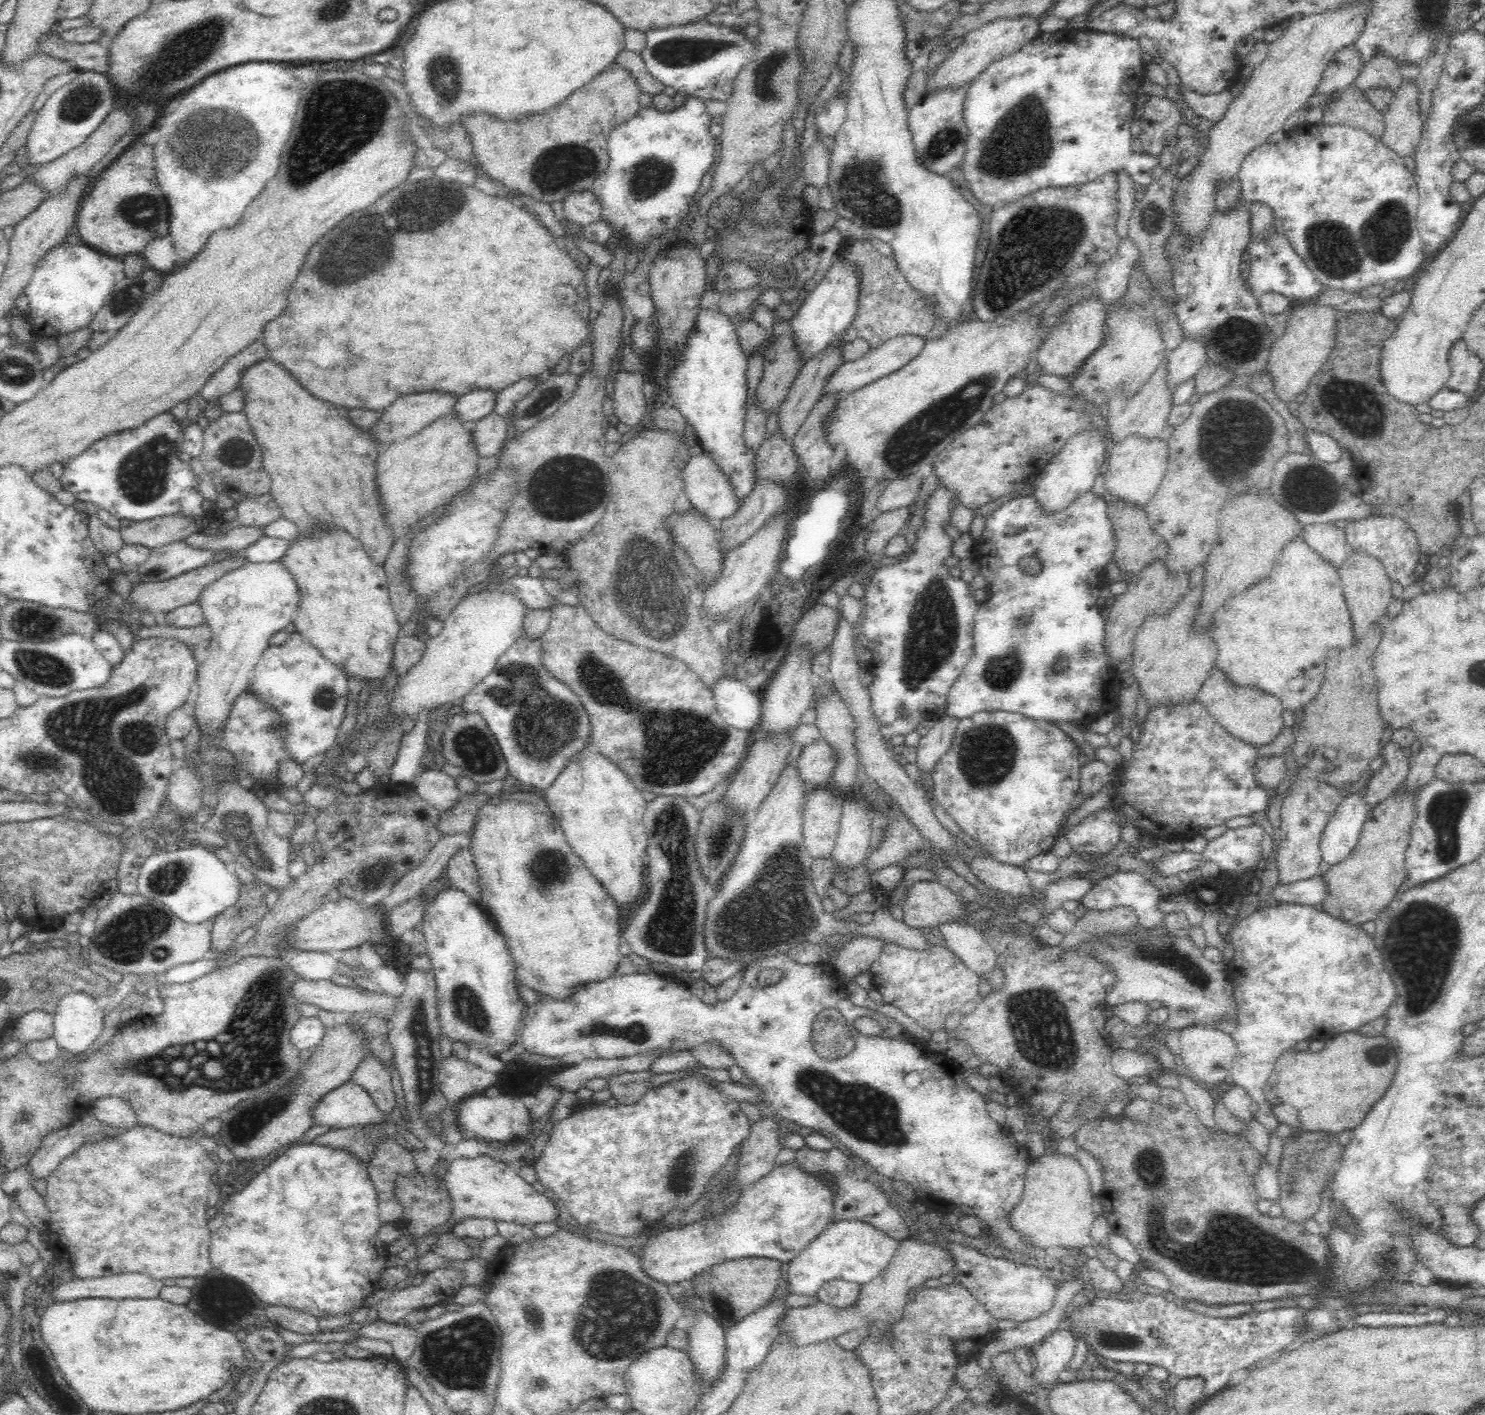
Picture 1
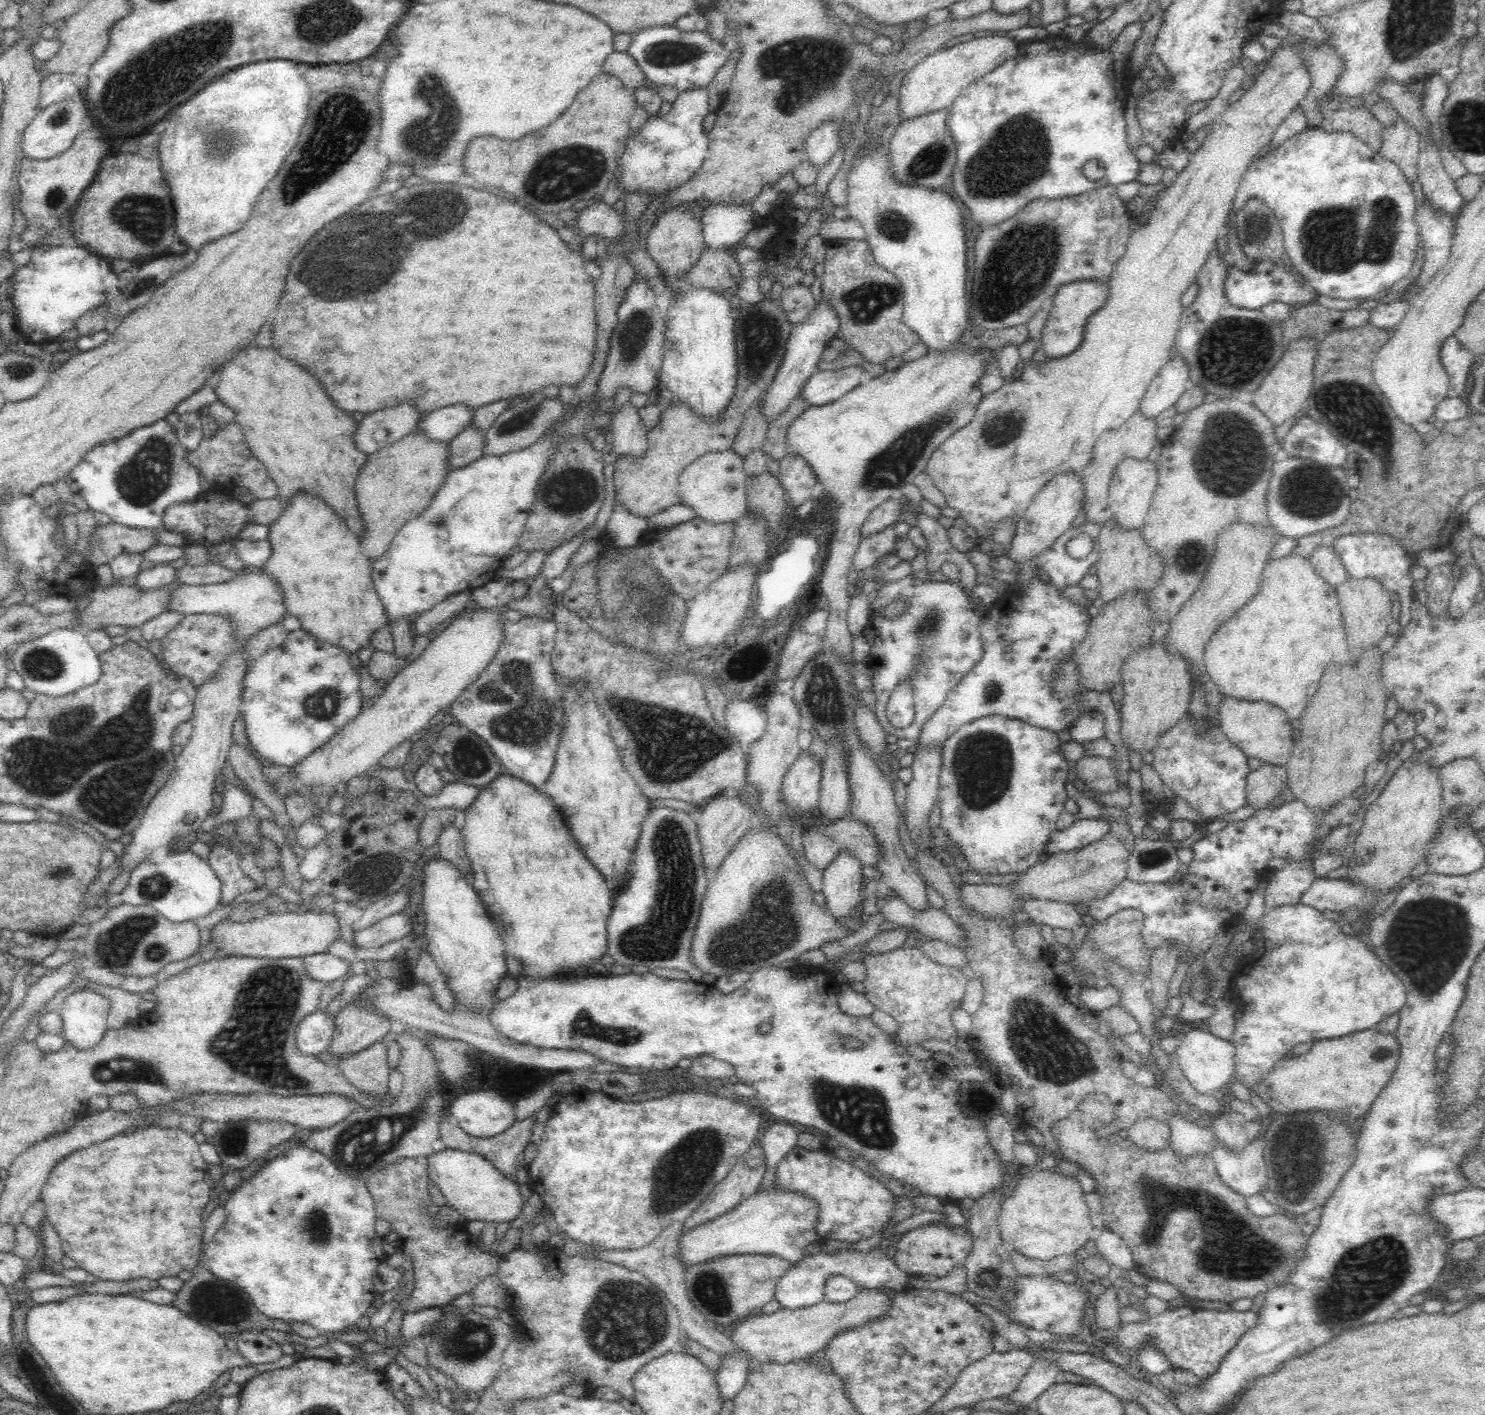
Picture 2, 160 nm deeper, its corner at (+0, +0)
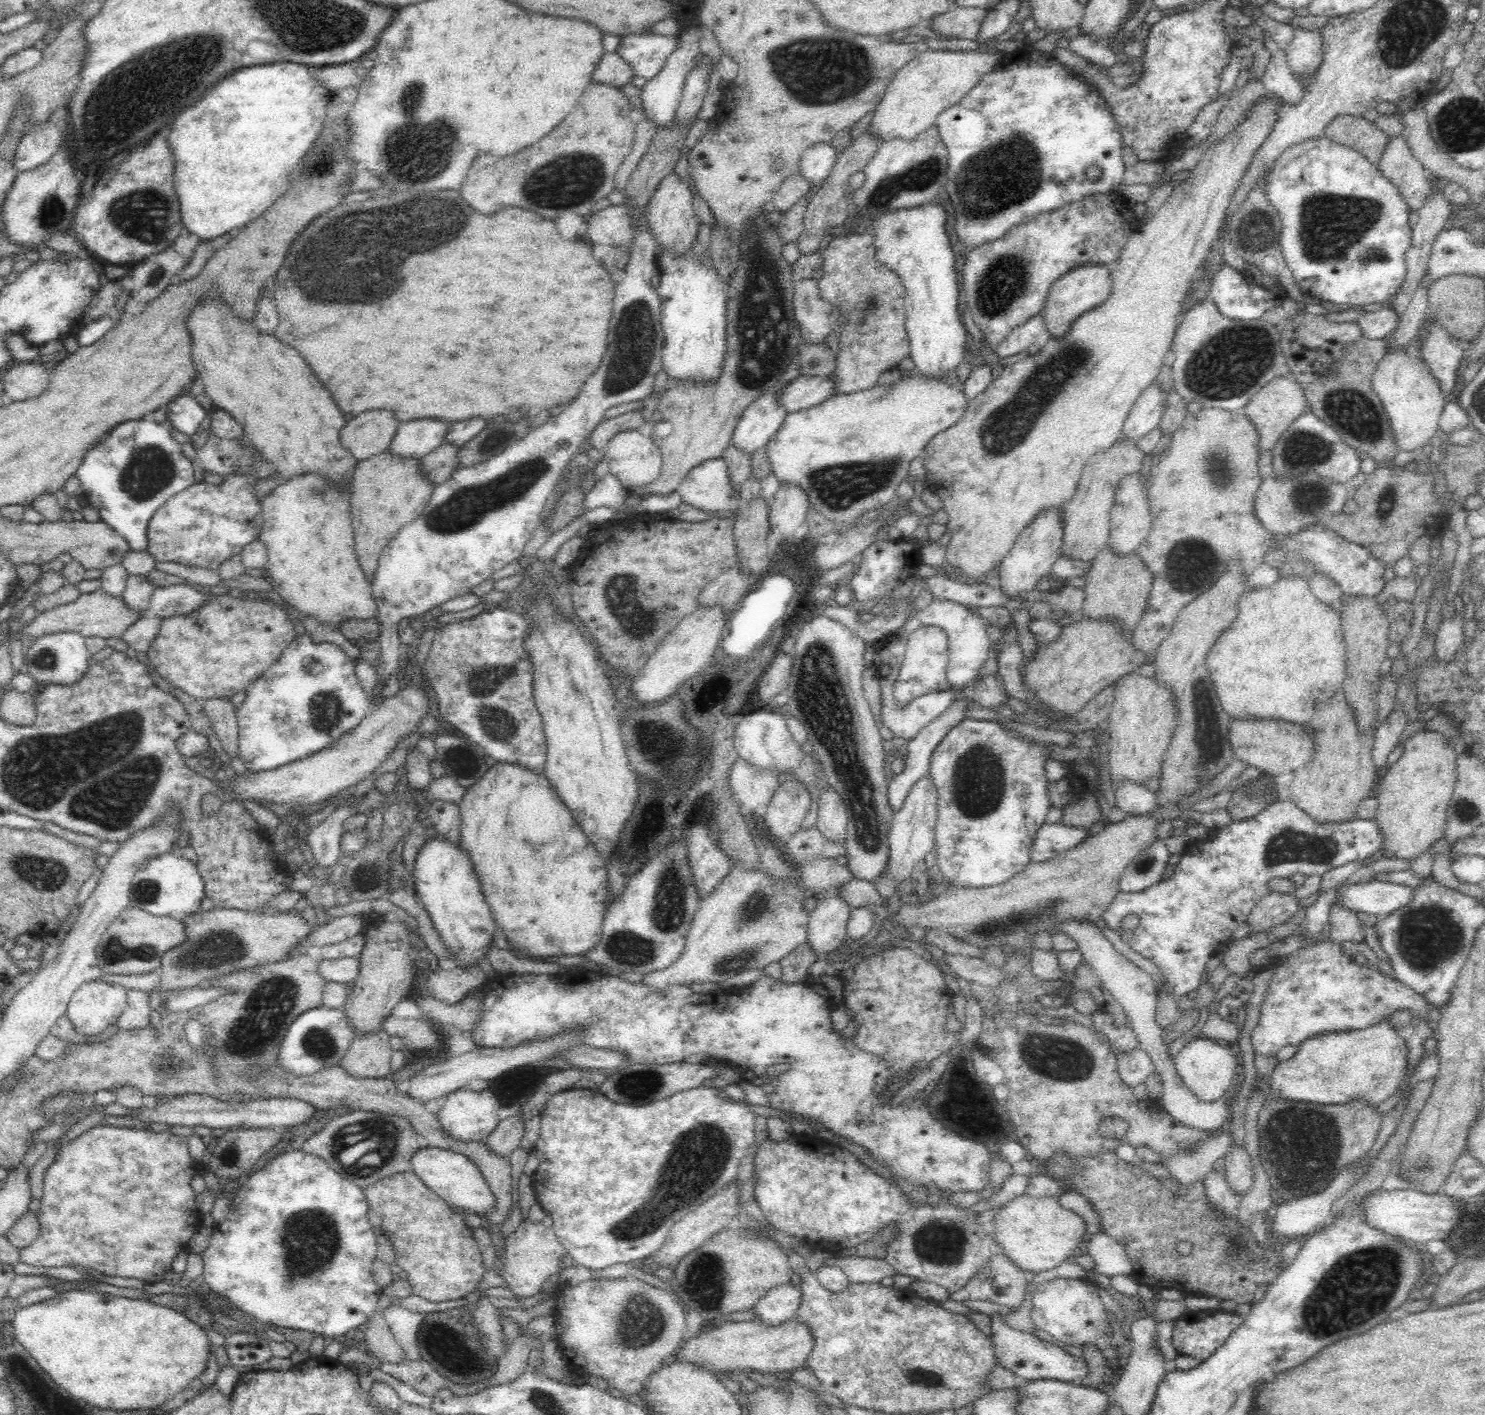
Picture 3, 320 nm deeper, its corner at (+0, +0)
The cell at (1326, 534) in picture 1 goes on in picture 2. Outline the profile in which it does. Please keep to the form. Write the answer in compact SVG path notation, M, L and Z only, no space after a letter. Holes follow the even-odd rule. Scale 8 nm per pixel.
M1332 543L1316 546L1309 556L1312 568L1332 588L1337 588L1348 579L1349 574L1344 568L1340 557L1335 553Z

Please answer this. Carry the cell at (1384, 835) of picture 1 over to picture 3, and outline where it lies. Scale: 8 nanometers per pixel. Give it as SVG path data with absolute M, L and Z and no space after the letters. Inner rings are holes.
M1420 730L1405 743L1398 762L1383 771L1380 780L1376 783L1374 794L1379 801L1379 808L1376 817L1372 820L1378 823L1378 829L1384 833L1384 842L1371 859L1388 856L1415 860L1422 853L1427 852L1431 844L1445 836L1447 811L1457 780L1457 754L1453 747L1451 740L1443 734Z

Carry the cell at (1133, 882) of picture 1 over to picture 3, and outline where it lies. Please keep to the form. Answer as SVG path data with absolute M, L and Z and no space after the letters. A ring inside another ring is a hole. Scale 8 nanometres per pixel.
M1290 799L1276 801L1253 818L1232 821L1210 830L1208 840L1189 842L1181 854L1180 862L1175 864L1172 878L1162 879L1142 891L1119 891L1112 904L1104 910L1102 919L1134 952L1148 958L1160 969L1175 998L1179 999L1187 992L1198 988L1209 958L1216 954L1222 945L1230 940L1232 932L1247 920L1253 906L1270 894L1271 891L1268 890L1270 880L1274 878L1292 880L1295 874L1306 877L1312 874L1322 876L1328 870L1343 864L1372 858L1378 853L1382 842L1384 833L1372 819L1353 819L1340 824L1318 824ZM1128 914L1139 916L1140 924L1134 930L1124 931L1119 928L1120 922Z

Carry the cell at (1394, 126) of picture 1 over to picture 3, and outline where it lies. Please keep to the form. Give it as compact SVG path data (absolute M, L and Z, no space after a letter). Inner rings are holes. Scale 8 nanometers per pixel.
M1403 135L1388 138L1378 168L1399 190L1410 211L1419 211L1424 206L1430 183L1425 168L1413 157Z

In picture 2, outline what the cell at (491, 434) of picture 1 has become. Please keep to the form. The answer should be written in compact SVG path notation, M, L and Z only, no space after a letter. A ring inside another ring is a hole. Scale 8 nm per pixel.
M470 425L449 440L449 455L447 456L449 469L453 471L486 455L483 454L485 434L486 430Z

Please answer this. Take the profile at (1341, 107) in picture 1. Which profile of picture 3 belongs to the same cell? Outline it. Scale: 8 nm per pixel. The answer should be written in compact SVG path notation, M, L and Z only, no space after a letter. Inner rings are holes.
M1351 114L1336 116L1326 126L1324 136L1338 144L1358 150L1372 163L1372 166L1376 167L1379 166L1389 138L1373 120L1366 119L1364 115L1352 116Z

